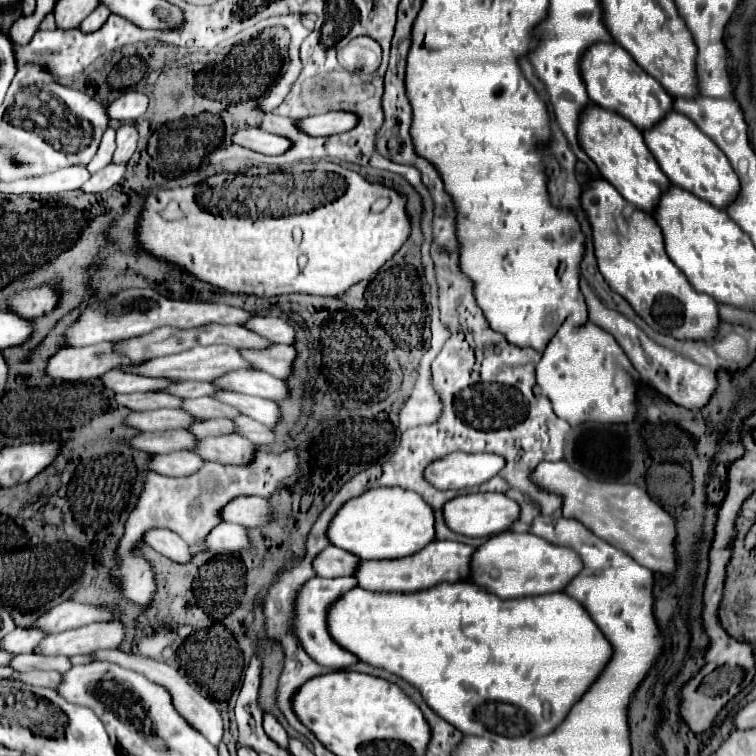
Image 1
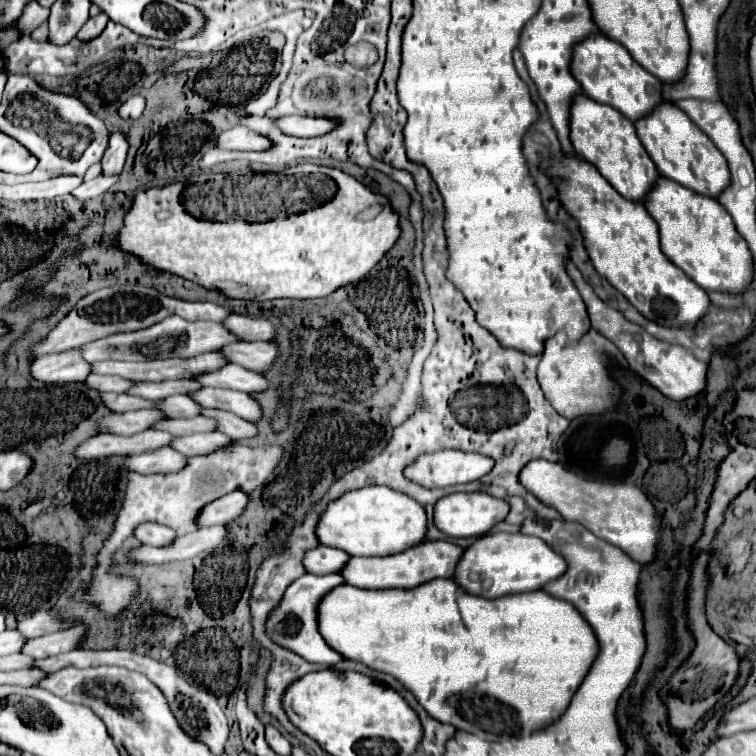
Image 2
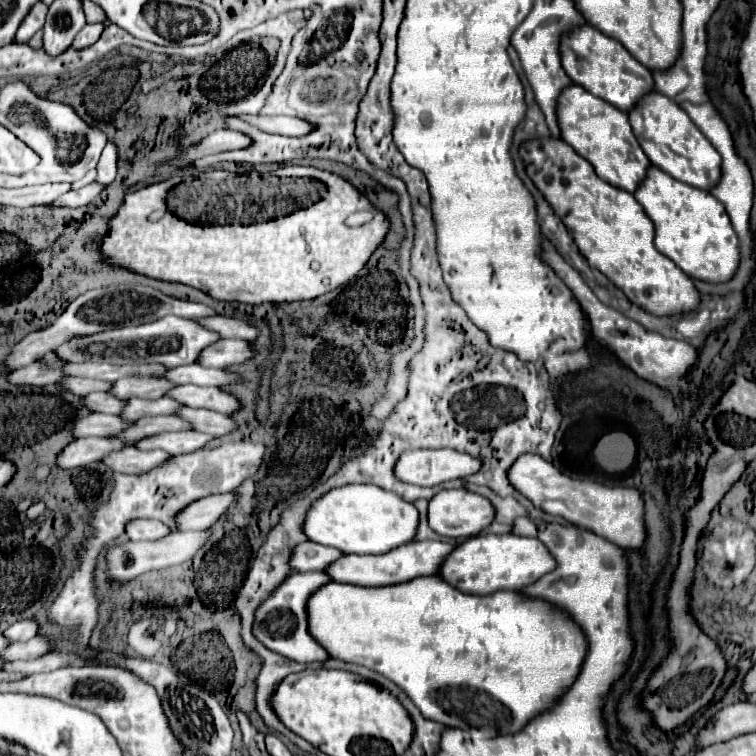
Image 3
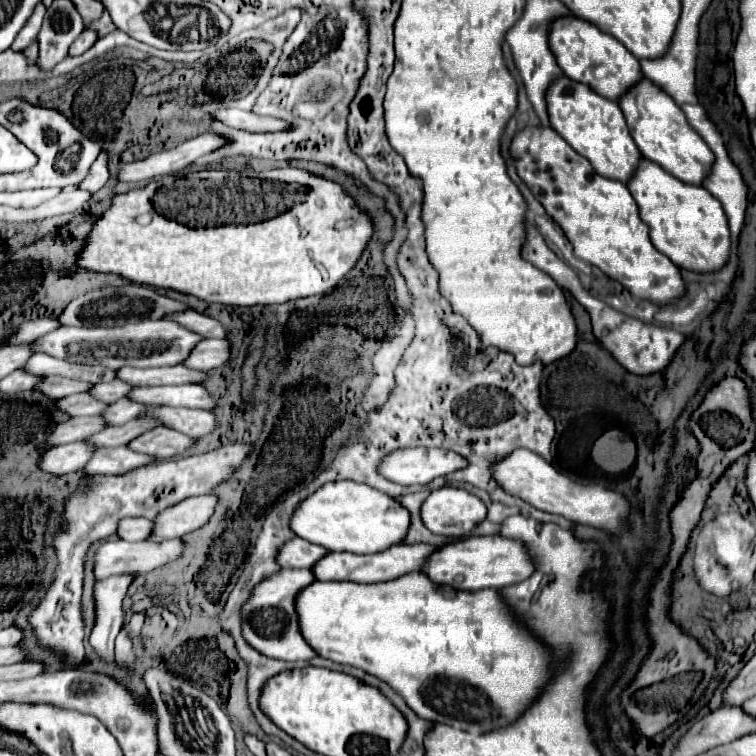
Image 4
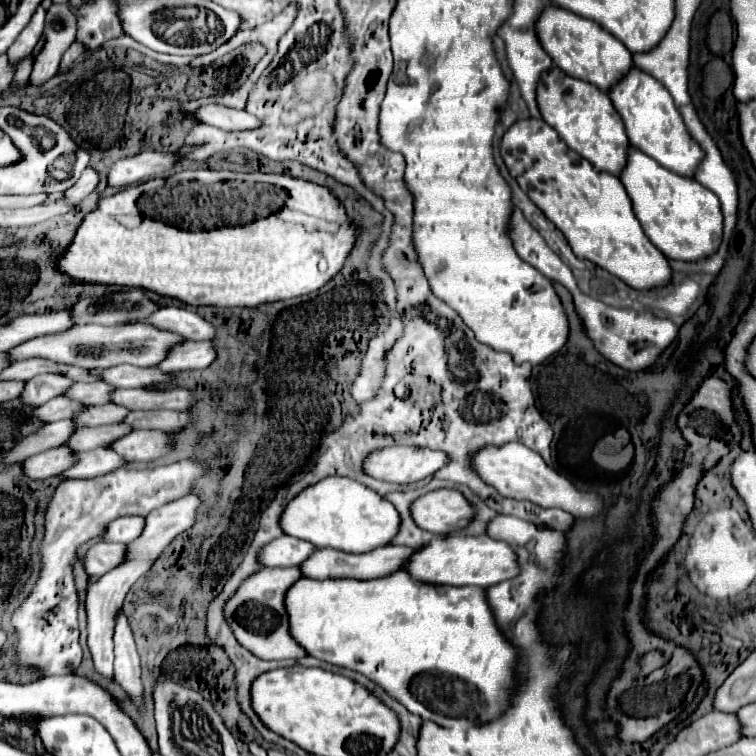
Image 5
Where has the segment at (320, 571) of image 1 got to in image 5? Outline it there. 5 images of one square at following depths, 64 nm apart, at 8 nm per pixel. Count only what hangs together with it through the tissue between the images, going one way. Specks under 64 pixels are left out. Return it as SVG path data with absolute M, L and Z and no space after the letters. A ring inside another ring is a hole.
M280 536L262 546L258 554L260 566L296 566L314 552L314 546L292 536Z

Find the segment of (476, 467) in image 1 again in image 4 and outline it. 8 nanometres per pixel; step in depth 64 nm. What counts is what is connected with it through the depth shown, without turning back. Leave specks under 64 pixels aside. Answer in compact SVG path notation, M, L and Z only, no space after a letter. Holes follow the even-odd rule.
M402 448L390 452L378 464L378 472L396 484L430 484L434 478L442 478L458 468L464 468L466 460L452 450L440 448Z

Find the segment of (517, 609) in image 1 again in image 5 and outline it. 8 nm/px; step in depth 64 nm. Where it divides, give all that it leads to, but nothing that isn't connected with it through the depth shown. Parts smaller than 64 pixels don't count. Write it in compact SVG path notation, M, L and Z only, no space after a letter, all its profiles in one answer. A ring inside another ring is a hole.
M404 570L372 580L300 578L292 584L292 588L288 588L284 606L288 608L292 638L304 646L308 656L364 674L392 698L400 700L400 704L404 704L412 714L418 714L424 720L432 720L444 728L474 728L498 718L508 706L514 684L512 666L516 666L518 650L496 626L484 588L424 584L412 580Z

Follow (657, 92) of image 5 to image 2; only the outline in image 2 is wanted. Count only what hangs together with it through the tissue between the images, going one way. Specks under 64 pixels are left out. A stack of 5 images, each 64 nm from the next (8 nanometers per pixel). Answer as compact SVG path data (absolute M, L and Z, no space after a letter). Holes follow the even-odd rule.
M664 102L660 106L662 108L656 108L656 112L652 112L652 116L644 116L644 120L634 122L636 134L642 142L642 146L646 148L648 156L654 160L654 164L662 176L666 176L686 188L692 188L698 194L716 198L718 190L726 188L730 184L730 180L728 180L730 172L728 172L726 158L712 144L712 140L704 132L700 132L700 128L696 128L696 124L692 124L692 120L688 120L688 116L684 112L680 112L680 108L676 108L676 104Z

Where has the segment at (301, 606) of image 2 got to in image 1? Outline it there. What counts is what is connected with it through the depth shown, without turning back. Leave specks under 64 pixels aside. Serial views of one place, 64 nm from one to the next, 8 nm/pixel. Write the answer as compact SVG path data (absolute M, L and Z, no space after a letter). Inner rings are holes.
M312 576L310 580L306 580L294 598L294 620L292 620L292 632L298 638L300 646L304 648L304 652L318 664L326 666L326 668L334 668L334 670L342 670L350 664L356 664L358 658L350 652L346 652L344 648L340 648L328 634L326 628L326 612L328 606L340 598L344 592L348 592L350 588L356 586L356 580L352 580L352 576L340 576L340 578L320 578L320 576Z

